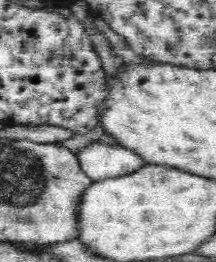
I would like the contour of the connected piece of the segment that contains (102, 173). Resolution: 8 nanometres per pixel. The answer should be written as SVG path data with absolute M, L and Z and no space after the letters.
M92 143L78 154L82 170L92 180L114 178L138 170L146 162L132 149Z

